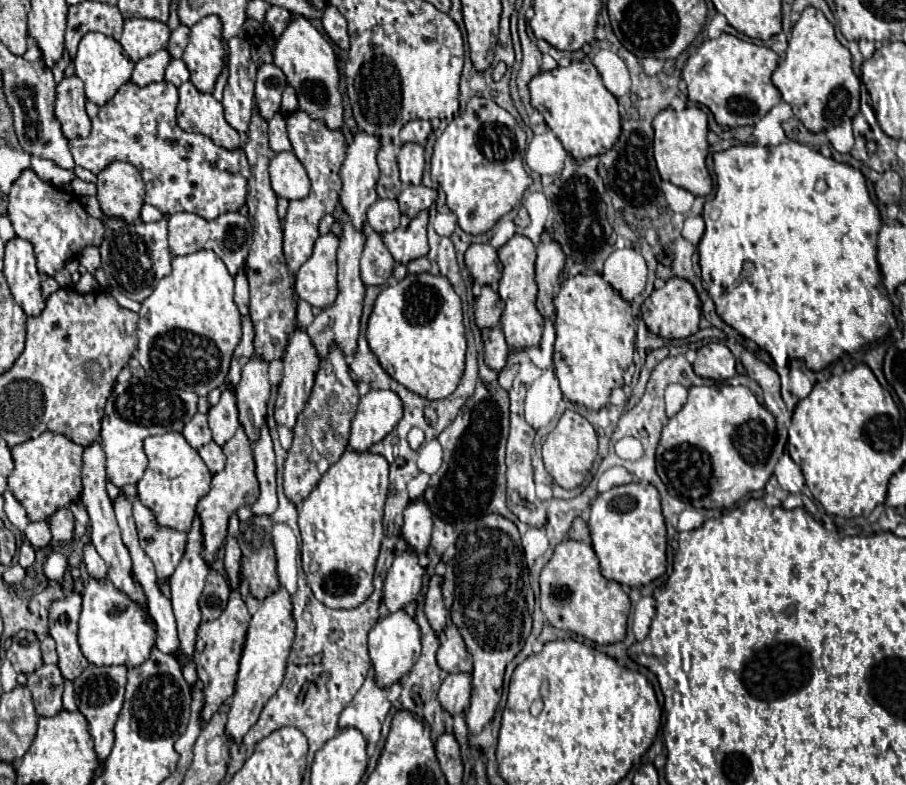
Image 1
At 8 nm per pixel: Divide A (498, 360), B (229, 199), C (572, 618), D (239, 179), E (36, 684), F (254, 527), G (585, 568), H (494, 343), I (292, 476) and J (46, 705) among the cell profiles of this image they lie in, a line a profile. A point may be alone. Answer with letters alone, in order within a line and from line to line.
A H
B D
C G
E J
F
I

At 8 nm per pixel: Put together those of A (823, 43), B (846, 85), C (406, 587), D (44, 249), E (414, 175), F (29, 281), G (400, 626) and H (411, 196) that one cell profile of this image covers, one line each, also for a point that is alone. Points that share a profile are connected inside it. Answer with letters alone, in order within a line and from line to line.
A B
C
D
E
F
G
H

